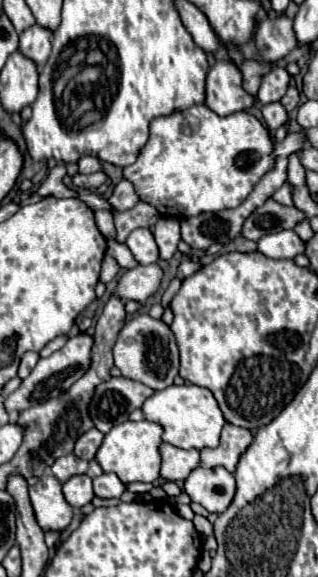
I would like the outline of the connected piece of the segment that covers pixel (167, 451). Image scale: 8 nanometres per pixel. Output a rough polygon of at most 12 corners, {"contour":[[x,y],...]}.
{"contour":[[159,445],[161,477],[185,481],[199,467],[197,449]]}

